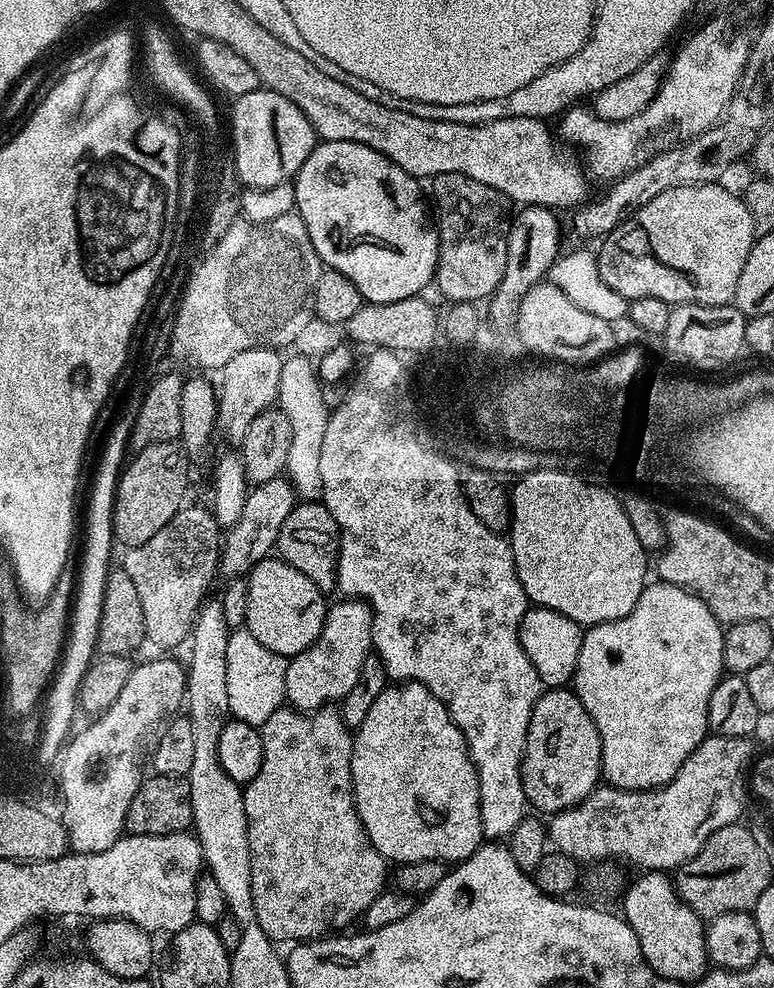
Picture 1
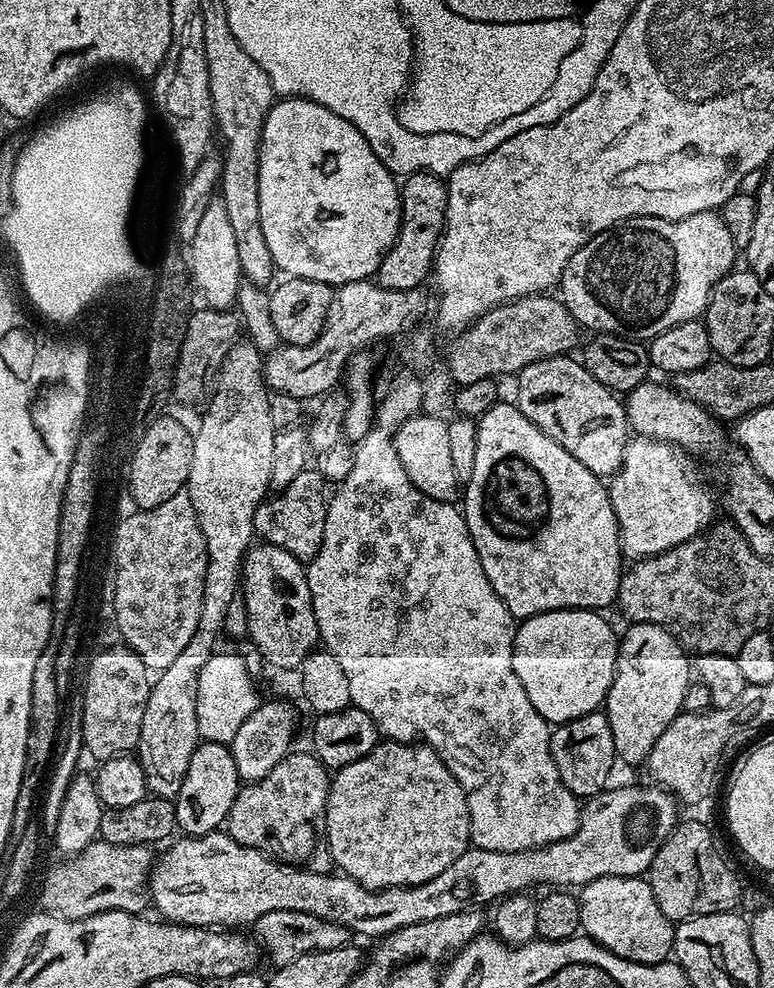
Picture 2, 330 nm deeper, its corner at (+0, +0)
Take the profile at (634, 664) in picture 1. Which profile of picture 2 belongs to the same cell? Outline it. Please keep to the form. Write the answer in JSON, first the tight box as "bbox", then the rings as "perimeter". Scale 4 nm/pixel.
{"bbox":[602,624,694,765],"perimeter":[[[632,624],[629,632],[619,637],[620,653],[616,659],[614,682],[608,691],[608,698],[602,705],[602,711],[610,722],[610,734],[614,734],[614,750],[621,761],[628,764],[643,765],[648,759],[654,742],[662,738],[666,726],[679,716],[686,698],[686,690],[693,683],[694,672],[690,667],[690,656],[669,632],[657,624]]]}

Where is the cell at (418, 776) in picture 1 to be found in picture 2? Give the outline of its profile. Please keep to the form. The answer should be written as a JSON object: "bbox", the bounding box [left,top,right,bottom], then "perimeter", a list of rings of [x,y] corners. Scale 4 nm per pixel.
{"bbox":[322,739,470,890],"perimeter":[[[385,739],[383,742],[377,743],[376,748],[370,750],[370,754],[366,754],[366,758],[358,758],[358,762],[350,762],[350,766],[339,769],[331,777],[328,786],[328,801],[326,802],[326,810],[322,821],[322,832],[323,835],[324,832],[328,835],[328,852],[332,855],[333,862],[340,867],[337,869],[343,875],[354,878],[359,884],[367,888],[377,890],[382,888],[402,888],[405,884],[430,882],[430,878],[442,874],[442,870],[446,870],[446,866],[450,866],[450,862],[454,862],[454,858],[461,856],[470,847],[470,814],[466,806],[466,794],[462,790],[458,778],[454,778],[454,774],[450,774],[450,770],[433,748],[428,747],[423,742]]]}

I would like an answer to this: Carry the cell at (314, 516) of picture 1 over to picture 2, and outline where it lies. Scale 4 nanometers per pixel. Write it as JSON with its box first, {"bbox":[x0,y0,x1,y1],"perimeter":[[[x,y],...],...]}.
{"bbox":[252,470,329,562],"perimeter":[[[313,470],[298,474],[285,488],[269,495],[254,514],[252,531],[265,544],[273,544],[289,551],[294,558],[307,562],[318,554],[322,534],[326,534],[326,514],[329,497],[324,496],[324,480]]]}

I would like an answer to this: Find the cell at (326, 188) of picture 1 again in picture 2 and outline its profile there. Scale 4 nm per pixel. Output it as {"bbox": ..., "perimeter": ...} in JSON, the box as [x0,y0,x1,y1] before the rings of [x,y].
{"bbox":[258,96,400,286],"perimeter":[[[286,96],[277,99],[266,114],[260,135],[260,157],[258,158],[258,214],[262,222],[262,238],[270,248],[272,263],[288,276],[310,278],[314,282],[326,282],[333,286],[349,284],[355,280],[375,277],[382,258],[392,249],[400,229],[400,184],[397,177],[380,161],[378,154],[370,150],[370,142],[346,118],[342,118],[327,104],[307,100],[305,96]]]}

